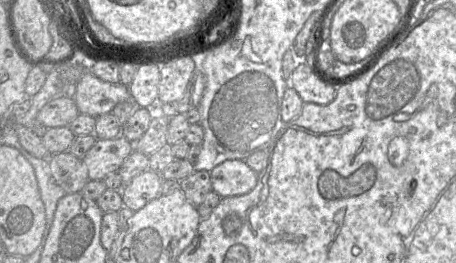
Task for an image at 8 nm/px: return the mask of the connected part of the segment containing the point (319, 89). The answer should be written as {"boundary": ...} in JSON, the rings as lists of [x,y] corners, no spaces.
{"boundary":[[[299,60],[291,76],[291,87],[301,97],[304,103],[317,103],[325,105],[330,103],[336,89],[319,81],[310,70],[310,65]]]}

